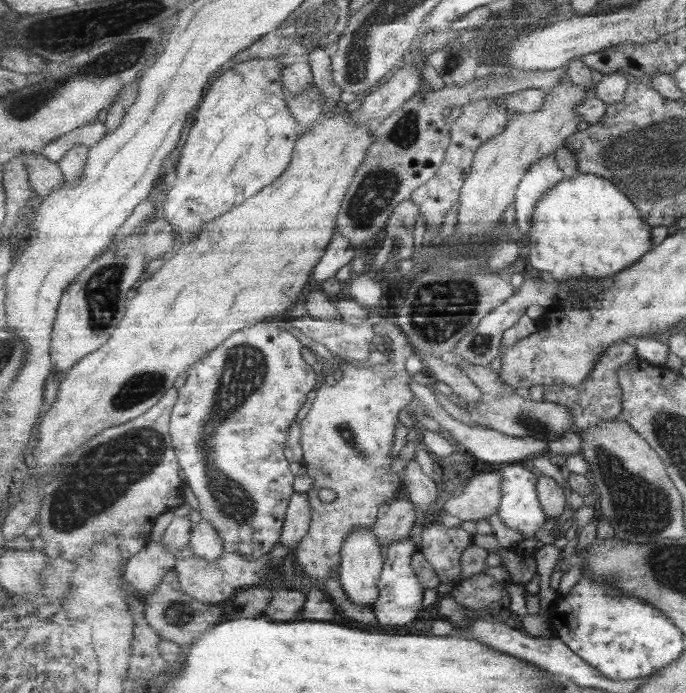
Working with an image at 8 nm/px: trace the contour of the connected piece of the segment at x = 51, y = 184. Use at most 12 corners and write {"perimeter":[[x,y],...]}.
{"perimeter":[[23,154],[33,190],[46,197],[65,182],[58,162]]}

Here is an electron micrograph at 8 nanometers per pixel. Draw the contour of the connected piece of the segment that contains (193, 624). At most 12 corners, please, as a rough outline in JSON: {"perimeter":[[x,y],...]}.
{"perimeter":[[176,568],[141,604],[164,639],[190,648],[226,620],[180,586]]}

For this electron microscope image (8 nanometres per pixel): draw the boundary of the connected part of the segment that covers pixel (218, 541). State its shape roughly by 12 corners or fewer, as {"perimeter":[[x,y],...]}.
{"perimeter":[[209,520],[193,529],[191,546],[216,564],[225,540]]}

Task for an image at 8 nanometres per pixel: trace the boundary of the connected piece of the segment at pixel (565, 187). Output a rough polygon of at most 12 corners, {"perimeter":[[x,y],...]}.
{"perimeter":[[603,177],[562,178],[536,204],[531,268],[602,278],[653,247]]}

